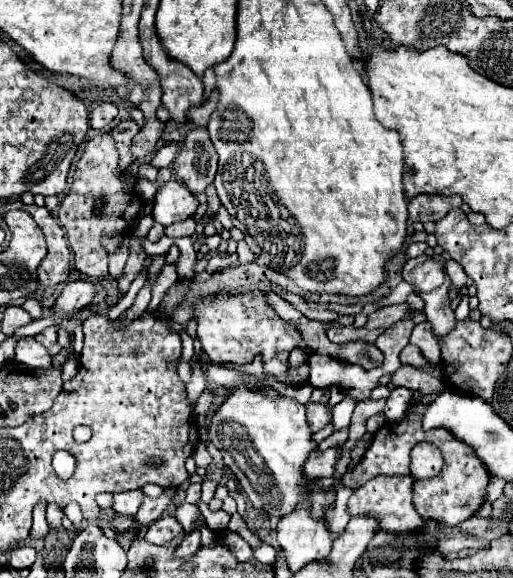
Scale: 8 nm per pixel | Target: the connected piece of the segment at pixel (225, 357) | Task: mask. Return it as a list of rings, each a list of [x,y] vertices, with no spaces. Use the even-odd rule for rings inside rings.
[[[220,291],[214,295],[206,295],[206,297],[198,297],[194,303],[194,319],[198,325],[198,339],[202,343],[202,349],[208,353],[208,357],[214,363],[250,363],[254,361],[254,357],[260,357],[264,363],[264,371],[274,375],[280,383],[300,387],[308,384],[310,369],[308,362],[304,362],[300,369],[288,369],[288,355],[294,347],[302,347],[304,351],[308,351],[306,345],[302,345],[300,333],[288,325],[282,323],[282,319],[264,303],[262,299],[262,291],[250,291],[244,295],[232,295],[228,291]]]

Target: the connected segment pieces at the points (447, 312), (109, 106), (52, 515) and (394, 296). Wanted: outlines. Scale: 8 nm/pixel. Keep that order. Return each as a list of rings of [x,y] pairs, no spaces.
[[[446,279],[444,285],[434,291],[420,293],[420,297],[426,303],[426,307],[424,307],[426,319],[432,323],[432,331],[438,339],[446,337],[454,329],[454,323],[456,323],[454,311],[448,301],[448,289],[450,289],[450,279]]]
[[[102,101],[92,113],[90,113],[90,125],[94,129],[106,127],[114,117],[118,115],[118,105],[112,101]]]
[[[52,503],[47,506],[46,519],[55,530],[58,530],[62,526],[63,516],[63,509],[60,509],[56,504]]]
[[[403,280],[401,283],[399,283],[399,285],[395,287],[395,289],[390,293],[390,295],[384,297],[384,299],[381,299],[379,301],[377,309],[406,302],[407,297],[412,292],[412,286]]]

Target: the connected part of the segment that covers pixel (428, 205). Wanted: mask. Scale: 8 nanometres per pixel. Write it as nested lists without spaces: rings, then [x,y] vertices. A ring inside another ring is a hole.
[[[418,195],[410,199],[408,213],[410,221],[440,221],[450,209],[456,209],[462,205],[462,199],[458,195],[446,197],[446,195]]]

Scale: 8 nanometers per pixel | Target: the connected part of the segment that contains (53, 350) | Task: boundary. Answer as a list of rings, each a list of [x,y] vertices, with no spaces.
[[[48,327],[48,329],[44,329],[42,333],[38,333],[36,337],[34,337],[38,343],[42,343],[46,349],[48,349],[48,353],[50,355],[58,355],[60,353],[60,345],[58,345],[58,341],[56,341],[56,327]]]

